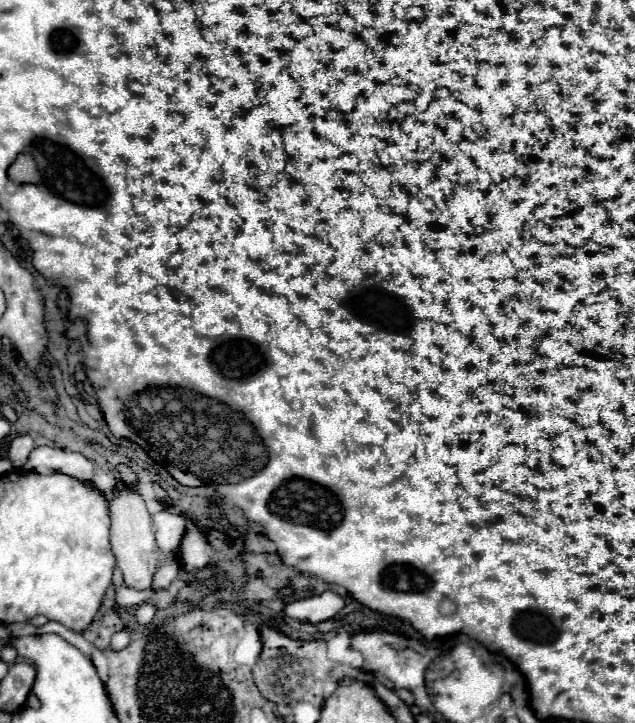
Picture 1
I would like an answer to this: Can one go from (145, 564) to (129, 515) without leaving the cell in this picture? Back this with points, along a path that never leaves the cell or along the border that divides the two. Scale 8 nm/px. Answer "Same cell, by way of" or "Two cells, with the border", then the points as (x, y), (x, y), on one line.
Same cell, by way of (132, 542)

